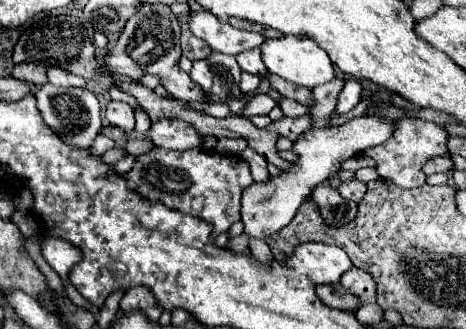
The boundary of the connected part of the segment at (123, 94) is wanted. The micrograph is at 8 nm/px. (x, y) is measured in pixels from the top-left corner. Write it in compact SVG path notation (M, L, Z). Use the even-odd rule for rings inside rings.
M113 87L113 89L109 91L109 95L111 95L111 99L113 99L113 101L123 101L123 103L131 105L133 109L139 109L139 103L137 103L137 99L135 99L133 95L129 95L127 91L121 91L121 89Z

